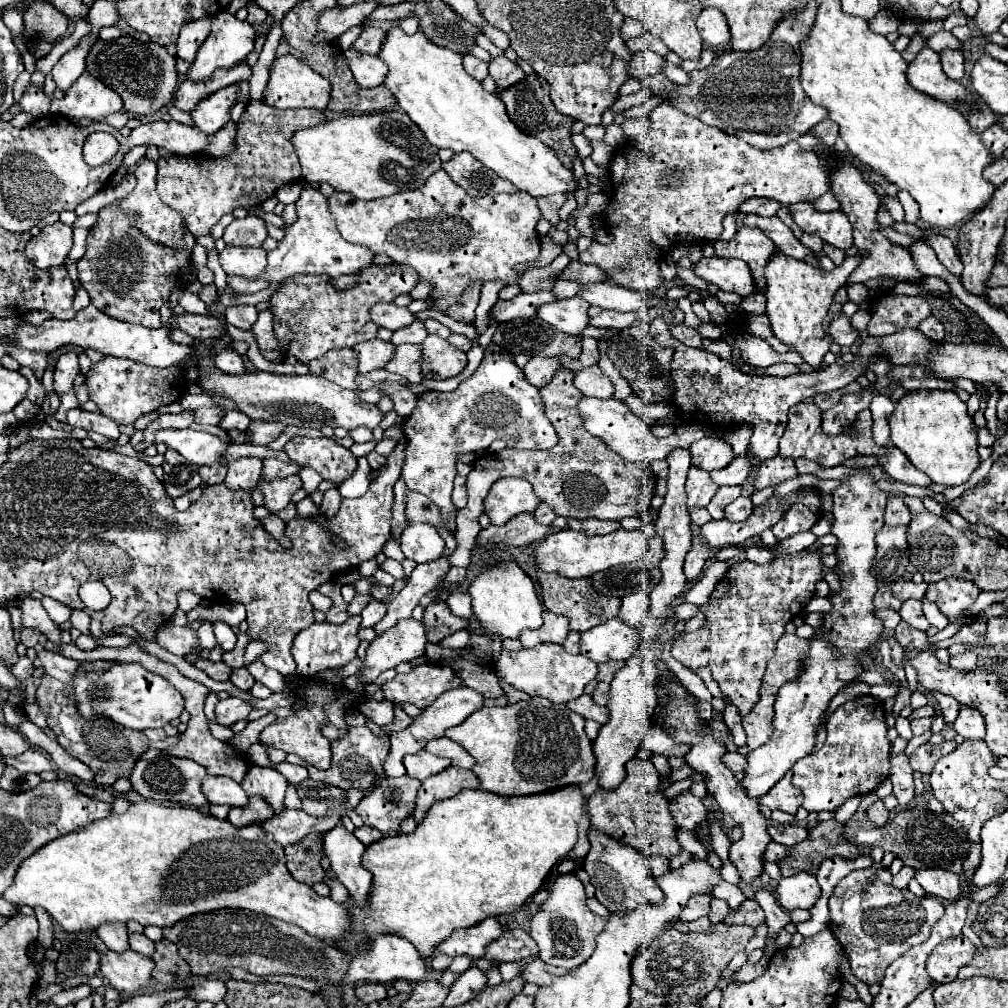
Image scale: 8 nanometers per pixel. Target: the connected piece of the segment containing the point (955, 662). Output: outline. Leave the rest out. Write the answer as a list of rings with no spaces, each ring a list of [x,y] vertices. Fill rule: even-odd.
[[[966,650],[966,652],[958,654],[958,656],[950,656],[950,666],[960,668],[960,670],[972,670],[972,668],[976,668],[976,660],[978,660],[976,652]]]

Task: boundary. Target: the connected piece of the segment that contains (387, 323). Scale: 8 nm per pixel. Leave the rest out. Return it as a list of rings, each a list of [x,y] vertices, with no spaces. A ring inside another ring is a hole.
[[[394,302],[390,304],[376,304],[370,310],[372,320],[382,326],[382,328],[390,328],[390,330],[398,330],[408,326],[410,322],[416,320],[416,316],[408,310],[408,308],[398,308]]]

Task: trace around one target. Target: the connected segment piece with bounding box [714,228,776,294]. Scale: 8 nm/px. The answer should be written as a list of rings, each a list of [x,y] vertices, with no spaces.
[[[738,228],[732,240],[728,242],[716,242],[714,252],[720,258],[740,258],[750,266],[750,272],[754,274],[754,282],[758,282],[758,292],[766,292],[764,282],[764,268],[770,262],[770,258],[776,252],[774,242],[762,234],[758,228]]]

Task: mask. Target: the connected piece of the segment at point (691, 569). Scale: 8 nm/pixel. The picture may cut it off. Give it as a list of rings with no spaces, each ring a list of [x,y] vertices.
[[[692,534],[692,548],[690,548],[690,552],[686,554],[686,562],[684,562],[684,574],[686,574],[686,578],[688,578],[690,582],[696,582],[698,576],[702,574],[704,564],[706,564],[706,560],[710,558],[710,550],[712,550],[712,548],[706,546],[704,538]]]

